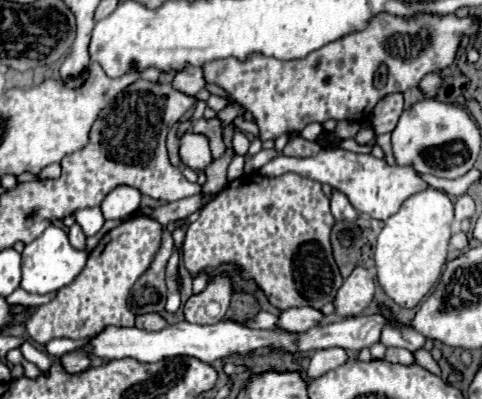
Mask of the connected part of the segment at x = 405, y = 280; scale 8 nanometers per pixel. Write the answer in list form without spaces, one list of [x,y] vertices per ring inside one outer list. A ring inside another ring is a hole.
[[[428,186],[426,190],[404,200],[400,210],[390,216],[376,240],[374,260],[382,290],[400,306],[414,308],[430,288],[440,280],[446,264],[448,240],[452,236],[454,204],[442,190]]]

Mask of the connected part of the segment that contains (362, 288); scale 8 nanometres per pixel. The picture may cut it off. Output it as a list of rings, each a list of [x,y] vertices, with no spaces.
[[[358,266],[344,280],[342,288],[334,298],[334,312],[338,316],[358,316],[374,298],[374,282],[368,270]]]

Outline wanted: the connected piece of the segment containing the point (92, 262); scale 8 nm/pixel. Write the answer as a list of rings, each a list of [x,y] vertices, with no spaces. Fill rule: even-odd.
[[[136,216],[108,230],[90,252],[84,272],[68,286],[62,288],[48,304],[36,308],[28,320],[26,332],[38,342],[46,344],[54,338],[86,338],[102,332],[108,326],[134,326],[134,314],[126,306],[126,298],[134,282],[150,268],[162,244],[162,224],[150,216]]]

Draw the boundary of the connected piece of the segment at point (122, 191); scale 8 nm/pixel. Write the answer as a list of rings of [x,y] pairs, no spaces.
[[[116,186],[100,204],[106,220],[120,220],[130,216],[140,206],[142,194],[132,186]]]

